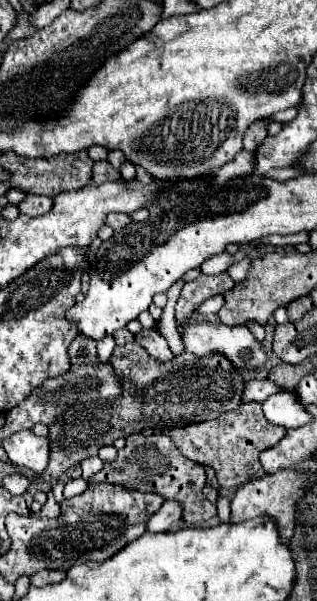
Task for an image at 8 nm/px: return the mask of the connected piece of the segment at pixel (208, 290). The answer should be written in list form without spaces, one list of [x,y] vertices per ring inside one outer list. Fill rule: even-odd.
[[[228,273],[200,275],[198,279],[188,281],[182,287],[180,299],[176,303],[176,319],[178,319],[178,323],[184,323],[194,313],[194,309],[200,303],[204,303],[208,297],[226,293],[232,285],[234,285],[234,281],[228,277]]]

